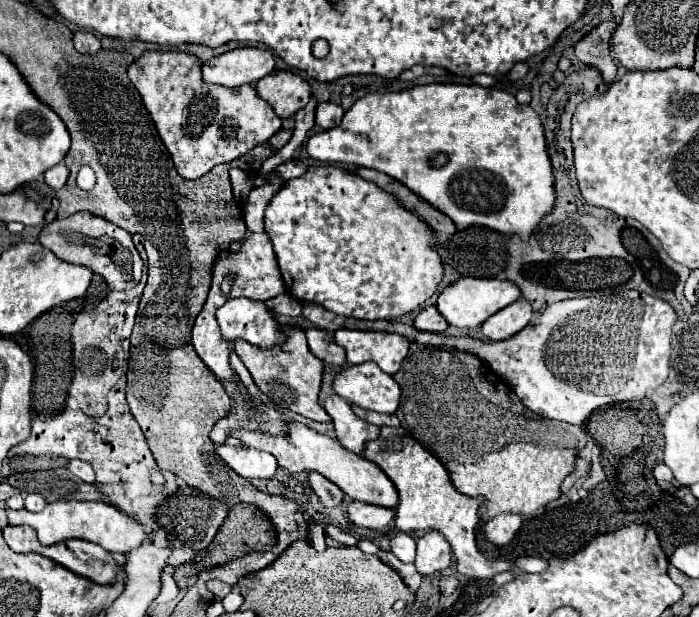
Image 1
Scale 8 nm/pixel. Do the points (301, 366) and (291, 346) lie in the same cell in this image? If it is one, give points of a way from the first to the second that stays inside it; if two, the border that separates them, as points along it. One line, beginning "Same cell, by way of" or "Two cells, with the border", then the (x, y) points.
Same cell, by way of (300, 358)

